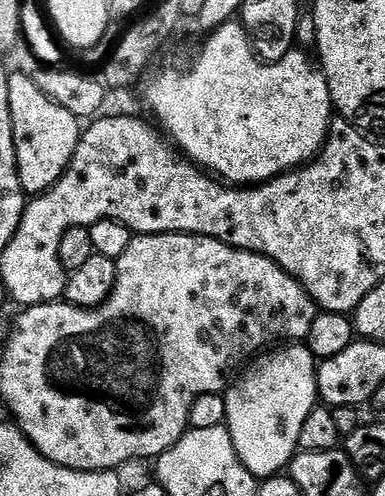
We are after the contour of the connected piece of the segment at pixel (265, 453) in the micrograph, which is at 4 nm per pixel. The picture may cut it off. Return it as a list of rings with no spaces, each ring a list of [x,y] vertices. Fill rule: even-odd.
[[[283,346],[268,351],[228,387],[225,397],[228,406],[225,427],[245,467],[259,478],[282,473],[299,448],[305,418],[309,418],[320,399],[317,357],[307,346]]]

